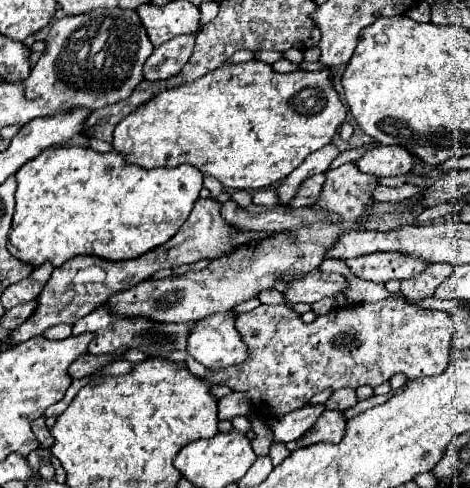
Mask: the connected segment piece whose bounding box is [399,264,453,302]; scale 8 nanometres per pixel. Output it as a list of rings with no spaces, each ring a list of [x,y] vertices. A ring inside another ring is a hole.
[[[431,264],[425,272],[421,272],[415,278],[401,282],[401,294],[407,298],[407,302],[419,302],[423,298],[431,298],[435,294],[435,288],[449,278],[453,272],[451,264]]]

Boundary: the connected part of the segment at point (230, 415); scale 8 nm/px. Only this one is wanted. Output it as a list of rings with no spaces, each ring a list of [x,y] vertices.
[[[231,392],[229,396],[219,398],[217,416],[219,416],[219,420],[233,420],[235,416],[247,416],[249,410],[251,410],[251,400],[247,398],[247,394]]]

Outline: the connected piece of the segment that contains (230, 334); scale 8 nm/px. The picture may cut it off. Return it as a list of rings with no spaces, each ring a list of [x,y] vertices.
[[[231,312],[209,314],[187,338],[187,352],[207,368],[227,368],[247,358],[247,348],[233,326]]]

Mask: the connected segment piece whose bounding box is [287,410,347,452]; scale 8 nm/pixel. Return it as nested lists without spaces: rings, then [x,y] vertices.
[[[325,410],[319,420],[315,422],[315,426],[311,430],[307,430],[307,434],[303,434],[303,438],[293,440],[287,444],[287,450],[297,450],[297,448],[307,448],[311,444],[319,444],[319,442],[331,442],[331,444],[339,444],[343,438],[343,430],[345,430],[345,418],[343,412],[337,410]]]

